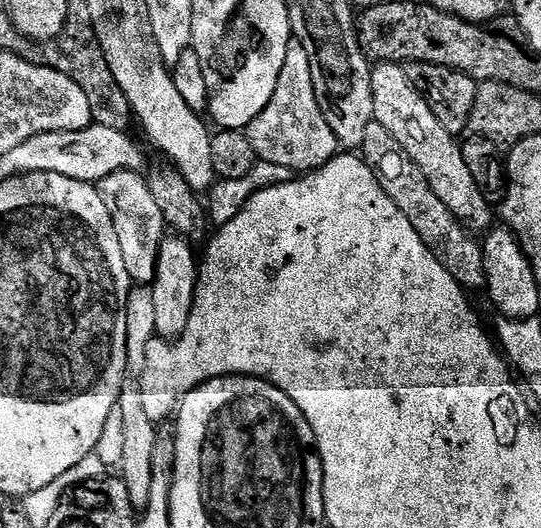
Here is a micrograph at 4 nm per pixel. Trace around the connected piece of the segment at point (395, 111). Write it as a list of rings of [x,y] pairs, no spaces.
[[[379,63],[371,70],[371,97],[375,101],[373,110],[374,120],[399,141],[401,148],[419,165],[423,177],[431,185],[435,197],[455,213],[455,217],[461,220],[470,232],[485,233],[494,226],[493,215],[495,219],[494,208],[479,193],[479,185],[475,185],[475,177],[467,170],[467,165],[463,161],[461,152],[461,143],[439,125],[439,117],[431,113],[431,105],[407,81],[407,73],[404,66],[399,63]]]

